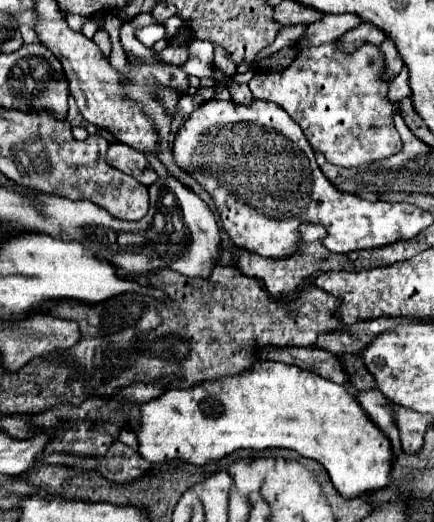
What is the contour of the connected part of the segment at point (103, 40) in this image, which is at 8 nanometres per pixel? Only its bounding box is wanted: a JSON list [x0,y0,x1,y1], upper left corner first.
[92,29,112,59]

